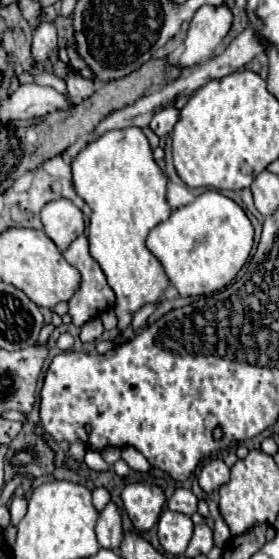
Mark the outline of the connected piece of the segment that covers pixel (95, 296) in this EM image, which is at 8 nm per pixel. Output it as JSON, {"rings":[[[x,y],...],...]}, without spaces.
{"rings":[[[77,236],[63,252],[63,258],[81,274],[79,290],[69,300],[69,316],[75,326],[83,326],[115,306],[115,292],[109,288],[101,266],[89,254],[87,236]]]}

